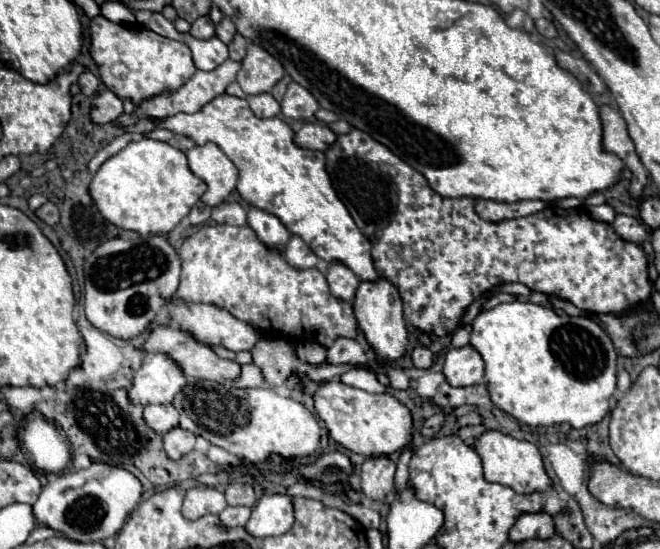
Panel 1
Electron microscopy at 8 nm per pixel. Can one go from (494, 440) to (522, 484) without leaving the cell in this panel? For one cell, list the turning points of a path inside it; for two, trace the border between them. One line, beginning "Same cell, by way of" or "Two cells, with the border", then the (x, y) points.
Same cell, by way of (523, 482)

